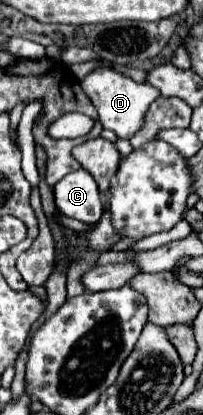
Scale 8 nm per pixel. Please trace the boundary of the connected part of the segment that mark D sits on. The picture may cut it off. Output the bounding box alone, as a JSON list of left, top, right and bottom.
[80,67,160,139]

